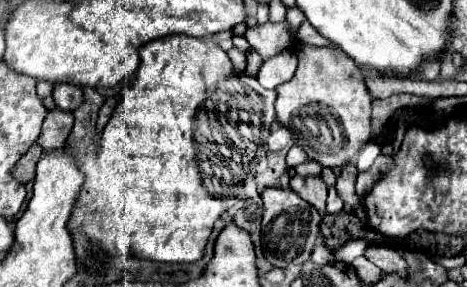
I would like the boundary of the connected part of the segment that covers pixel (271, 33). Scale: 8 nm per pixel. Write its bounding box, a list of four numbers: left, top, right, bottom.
[244,21,298,59]

